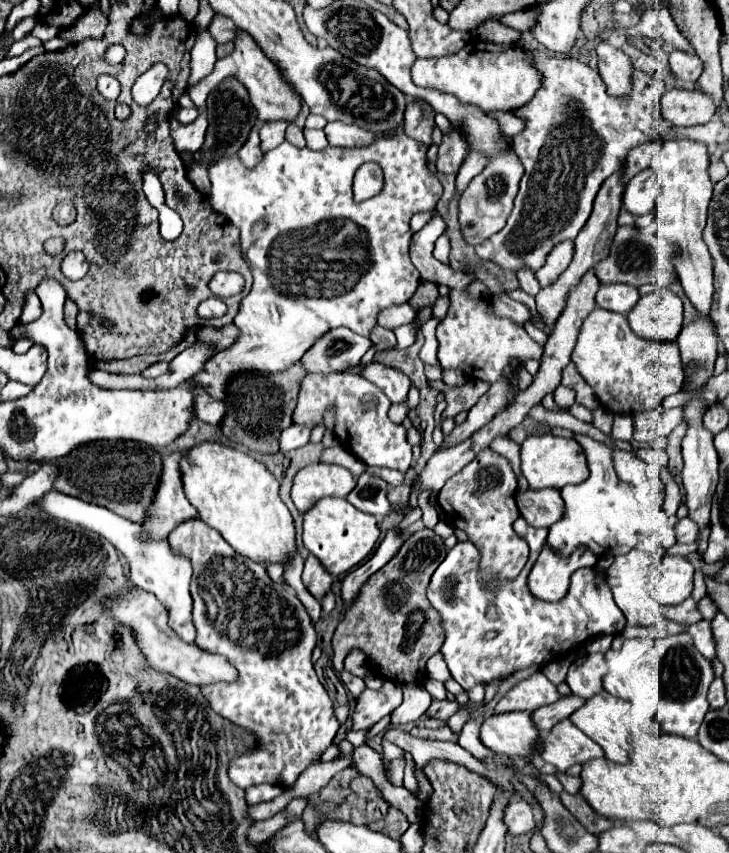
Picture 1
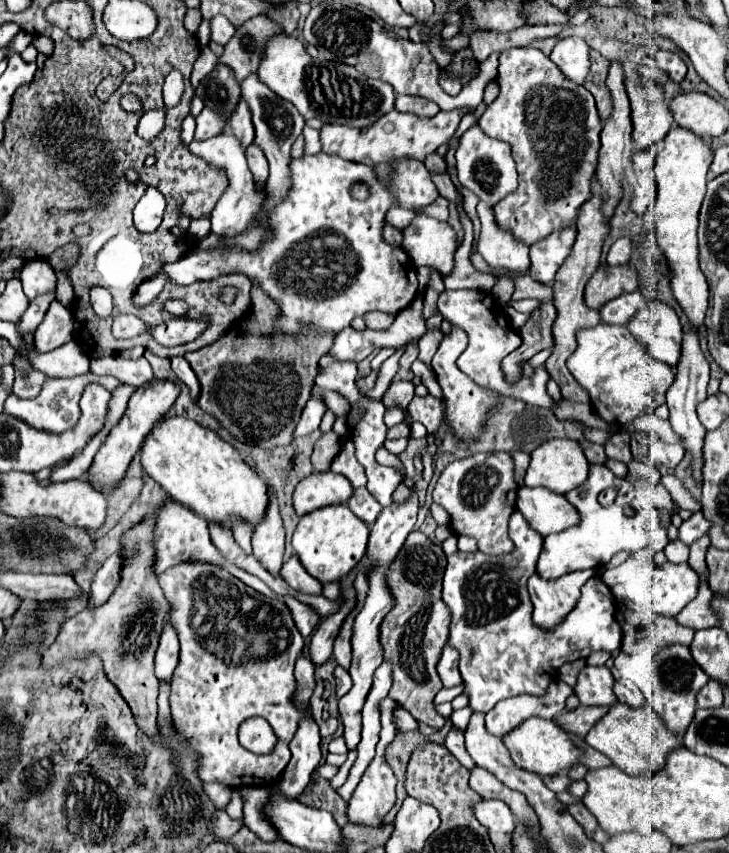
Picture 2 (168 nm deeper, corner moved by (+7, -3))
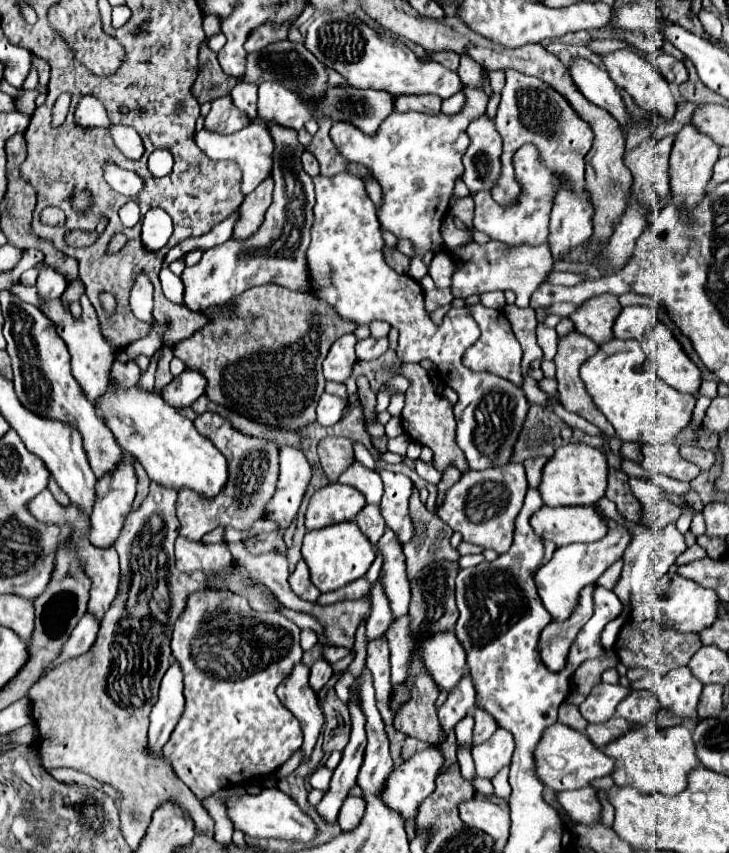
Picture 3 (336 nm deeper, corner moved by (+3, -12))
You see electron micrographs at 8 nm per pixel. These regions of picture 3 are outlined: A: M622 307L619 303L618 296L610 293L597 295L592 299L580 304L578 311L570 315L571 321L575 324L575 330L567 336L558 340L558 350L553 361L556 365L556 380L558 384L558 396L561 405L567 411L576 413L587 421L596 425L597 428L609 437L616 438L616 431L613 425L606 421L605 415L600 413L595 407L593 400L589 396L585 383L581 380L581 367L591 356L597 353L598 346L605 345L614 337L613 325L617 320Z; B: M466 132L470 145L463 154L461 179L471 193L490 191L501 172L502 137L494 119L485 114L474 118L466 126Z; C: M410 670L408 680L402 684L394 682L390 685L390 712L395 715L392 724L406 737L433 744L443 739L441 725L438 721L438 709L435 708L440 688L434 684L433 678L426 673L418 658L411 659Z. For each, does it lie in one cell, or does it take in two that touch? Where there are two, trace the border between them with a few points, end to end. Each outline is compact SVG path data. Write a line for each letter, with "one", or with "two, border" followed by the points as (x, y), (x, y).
A: two, border (575, 329), (578, 333), (587, 336), (597, 346)
B: one
C: two, border (403, 682), (410, 687), (411, 698), (394, 714)

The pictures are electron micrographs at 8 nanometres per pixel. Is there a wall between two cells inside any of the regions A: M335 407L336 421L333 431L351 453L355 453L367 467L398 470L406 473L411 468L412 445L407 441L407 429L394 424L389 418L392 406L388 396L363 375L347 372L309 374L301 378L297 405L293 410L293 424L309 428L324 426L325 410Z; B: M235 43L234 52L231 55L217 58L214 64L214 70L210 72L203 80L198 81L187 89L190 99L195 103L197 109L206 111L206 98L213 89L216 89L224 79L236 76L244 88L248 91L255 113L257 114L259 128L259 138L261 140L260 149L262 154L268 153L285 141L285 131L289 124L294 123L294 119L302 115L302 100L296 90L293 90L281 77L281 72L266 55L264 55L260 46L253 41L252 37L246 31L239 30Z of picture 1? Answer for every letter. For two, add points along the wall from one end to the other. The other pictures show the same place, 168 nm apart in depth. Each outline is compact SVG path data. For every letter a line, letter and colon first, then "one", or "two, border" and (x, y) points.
A: one
B: two, border (260, 124), (279, 119), (283, 119), (288, 124)

